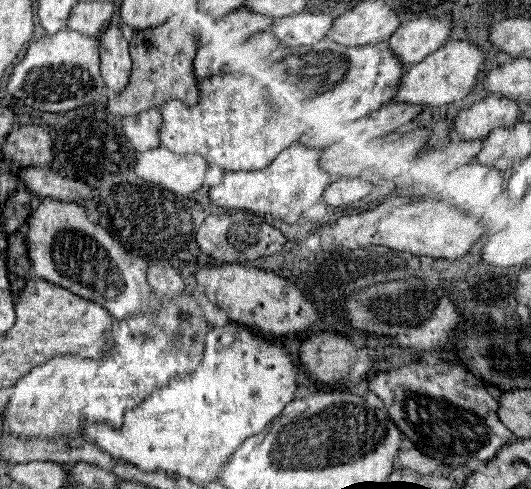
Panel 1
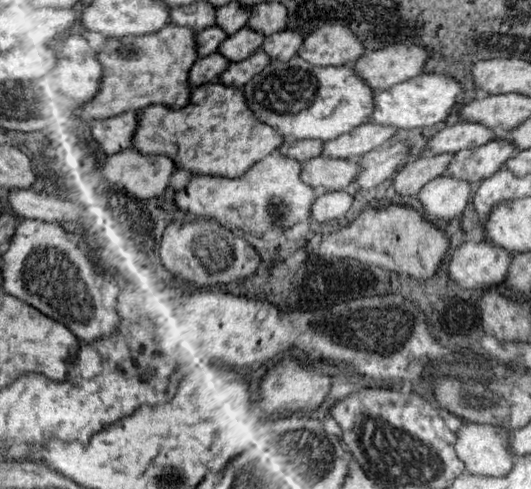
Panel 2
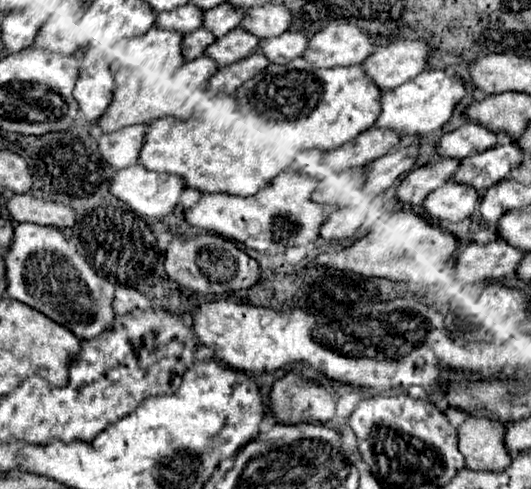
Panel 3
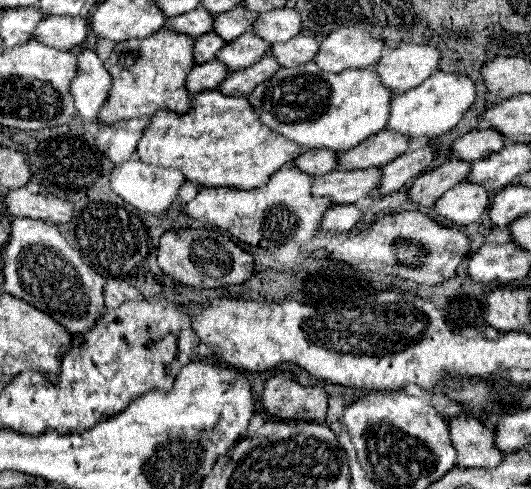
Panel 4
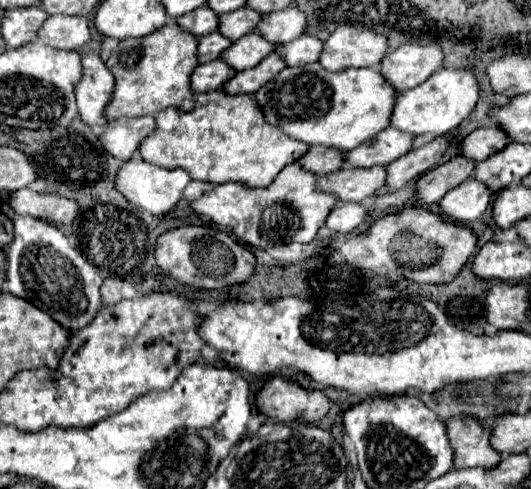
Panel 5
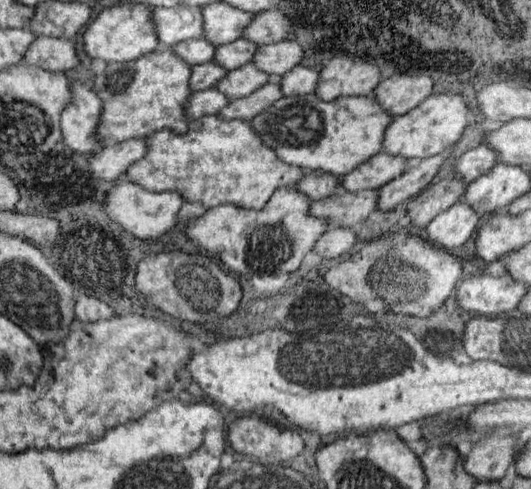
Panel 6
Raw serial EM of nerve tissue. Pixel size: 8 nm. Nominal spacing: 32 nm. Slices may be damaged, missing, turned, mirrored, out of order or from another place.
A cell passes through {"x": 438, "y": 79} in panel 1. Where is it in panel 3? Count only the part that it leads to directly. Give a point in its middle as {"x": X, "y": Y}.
{"x": 416, "y": 108}

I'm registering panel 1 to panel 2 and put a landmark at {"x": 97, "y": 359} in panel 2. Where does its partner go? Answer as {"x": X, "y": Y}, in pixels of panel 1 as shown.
{"x": 127, "y": 332}

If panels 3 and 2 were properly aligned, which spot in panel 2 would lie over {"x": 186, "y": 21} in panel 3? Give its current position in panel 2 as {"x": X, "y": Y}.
{"x": 204, "y": 18}

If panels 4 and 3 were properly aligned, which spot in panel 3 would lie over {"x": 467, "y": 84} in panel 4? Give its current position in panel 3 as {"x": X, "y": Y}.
{"x": 461, "y": 79}

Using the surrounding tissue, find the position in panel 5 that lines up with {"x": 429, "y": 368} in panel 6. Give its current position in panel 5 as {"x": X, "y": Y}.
{"x": 452, "y": 337}

